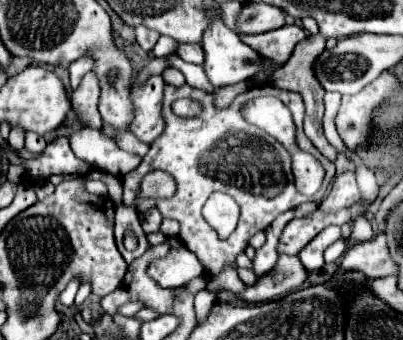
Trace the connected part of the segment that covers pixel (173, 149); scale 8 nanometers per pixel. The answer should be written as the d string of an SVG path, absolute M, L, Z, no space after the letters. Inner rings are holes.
M167 84L165 86L165 100L163 100L163 116L165 116L167 128L151 144L151 150L141 160L141 164L133 172L123 176L123 204L127 204L127 206L131 206L135 202L139 182L147 172L165 170L177 180L177 192L173 198L167 198L161 202L139 202L137 210L147 212L149 208L157 206L163 218L177 220L181 224L181 234L179 234L181 242L201 260L205 274L211 280L215 280L225 266L237 268L235 258L245 252L251 236L255 236L261 230L267 230L279 214L291 210L293 206L297 206L301 202L311 200L311 198L299 194L299 190L295 188L295 180L293 180L293 172L291 172L291 156L289 156L287 148L283 148L283 144L279 144L279 140L275 140L273 136L269 136L261 128L255 128L253 124L247 124L247 120L243 120L239 108L243 104L247 104L249 98L257 98L257 96L275 96L275 98L283 100L283 104L291 110L293 122L295 122L297 146L305 146L305 150L309 150L309 154L315 156L319 160L319 164L325 168L323 186L313 196L313 200L323 198L325 188L331 184L331 180L335 176L335 164L327 162L319 154L319 150L307 140L307 136L303 134L303 98L297 92L279 90L275 86L251 88L245 94L237 96L229 108L217 110L213 106L211 94L207 94L205 90L197 90L187 84L183 84L181 88ZM179 98L197 100L203 106L203 112L195 118L177 116L171 110L171 104ZM213 192L227 192L229 196L233 196L233 200L237 200L237 204L241 208L239 224L227 240L221 240L217 236L217 232L201 216L201 208Z

